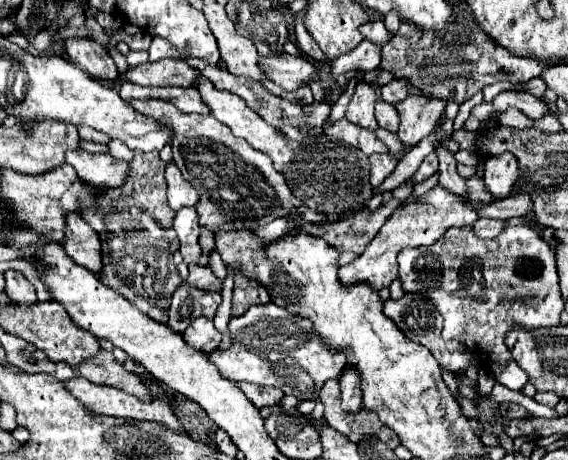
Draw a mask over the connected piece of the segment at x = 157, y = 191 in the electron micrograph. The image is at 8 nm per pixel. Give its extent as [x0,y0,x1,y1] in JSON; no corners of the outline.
[80,152,174,240]

